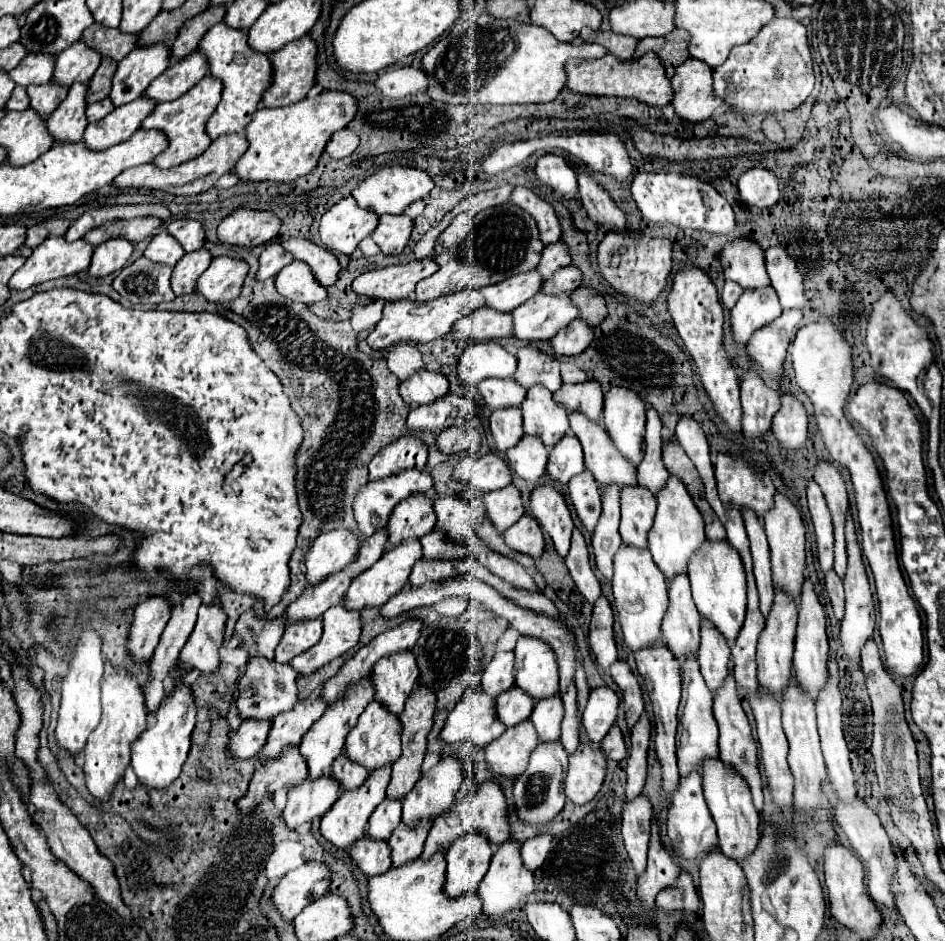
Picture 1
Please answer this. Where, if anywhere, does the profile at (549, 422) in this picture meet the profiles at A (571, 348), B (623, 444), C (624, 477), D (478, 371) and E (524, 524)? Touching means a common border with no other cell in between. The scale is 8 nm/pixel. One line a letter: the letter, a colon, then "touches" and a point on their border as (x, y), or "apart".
A: apart
B: apart
C: touches (569, 423)
D: apart
E: apart

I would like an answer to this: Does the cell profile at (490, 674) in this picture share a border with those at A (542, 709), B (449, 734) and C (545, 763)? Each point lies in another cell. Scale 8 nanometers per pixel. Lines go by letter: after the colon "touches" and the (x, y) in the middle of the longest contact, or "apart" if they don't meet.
A: apart
B: touches (486, 693)
C: apart

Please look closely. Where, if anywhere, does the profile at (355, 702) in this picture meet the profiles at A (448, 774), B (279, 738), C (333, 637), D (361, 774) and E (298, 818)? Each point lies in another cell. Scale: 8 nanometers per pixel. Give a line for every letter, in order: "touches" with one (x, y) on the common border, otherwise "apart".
A: apart
B: touches (311, 728)
C: apart
D: touches (334, 761)
E: touches (317, 778)

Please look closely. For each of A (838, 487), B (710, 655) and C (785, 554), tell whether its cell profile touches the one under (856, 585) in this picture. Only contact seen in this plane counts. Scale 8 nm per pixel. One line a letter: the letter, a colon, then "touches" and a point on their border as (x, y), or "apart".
A: touches (845, 546)
B: apart
C: apart

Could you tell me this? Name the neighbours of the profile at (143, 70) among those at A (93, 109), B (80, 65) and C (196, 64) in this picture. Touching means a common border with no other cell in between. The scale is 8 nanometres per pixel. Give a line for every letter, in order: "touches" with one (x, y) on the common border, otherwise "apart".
A: touches (111, 101)
B: apart
C: touches (157, 76)

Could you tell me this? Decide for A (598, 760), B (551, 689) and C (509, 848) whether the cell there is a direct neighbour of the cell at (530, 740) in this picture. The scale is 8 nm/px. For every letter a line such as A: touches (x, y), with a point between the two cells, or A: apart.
A: apart
B: apart
C: apart

